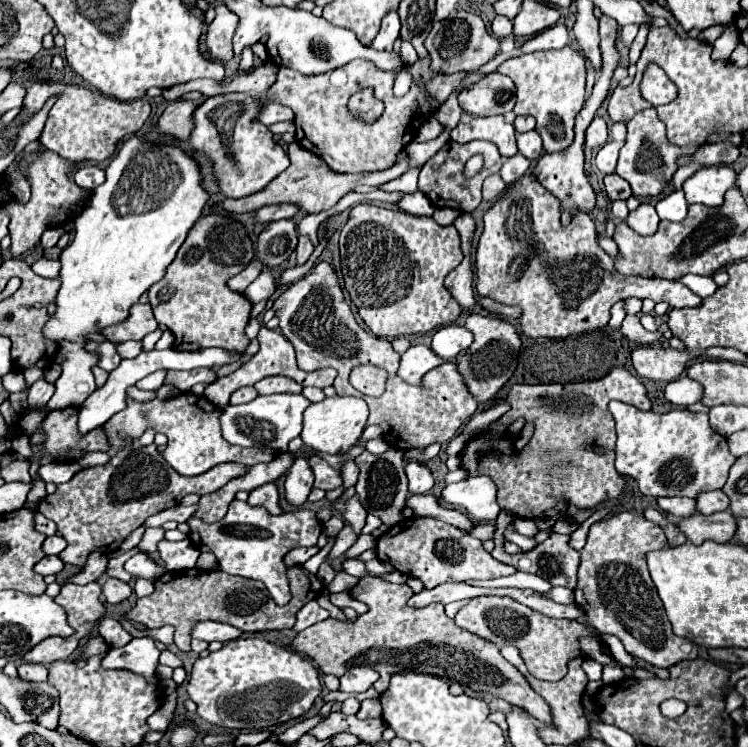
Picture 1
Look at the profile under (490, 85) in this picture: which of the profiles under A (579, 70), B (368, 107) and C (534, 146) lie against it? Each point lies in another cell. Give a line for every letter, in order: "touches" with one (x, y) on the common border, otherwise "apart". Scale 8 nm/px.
A: touches (514, 86)
B: apart
C: apart

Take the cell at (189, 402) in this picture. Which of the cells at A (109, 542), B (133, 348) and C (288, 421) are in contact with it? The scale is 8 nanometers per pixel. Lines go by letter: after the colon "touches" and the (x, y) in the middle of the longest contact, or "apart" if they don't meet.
A: touches (200, 473)
B: apart
C: touches (240, 445)

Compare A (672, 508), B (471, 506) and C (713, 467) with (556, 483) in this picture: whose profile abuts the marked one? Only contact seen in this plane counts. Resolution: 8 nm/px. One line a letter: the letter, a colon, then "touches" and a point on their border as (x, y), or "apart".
A: apart
B: touches (493, 481)
C: touches (614, 427)

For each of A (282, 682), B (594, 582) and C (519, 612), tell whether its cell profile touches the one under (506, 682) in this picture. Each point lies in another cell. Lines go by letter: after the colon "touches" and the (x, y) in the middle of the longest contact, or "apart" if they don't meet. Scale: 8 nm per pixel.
A: touches (305, 656)
B: apart
C: touches (475, 633)

